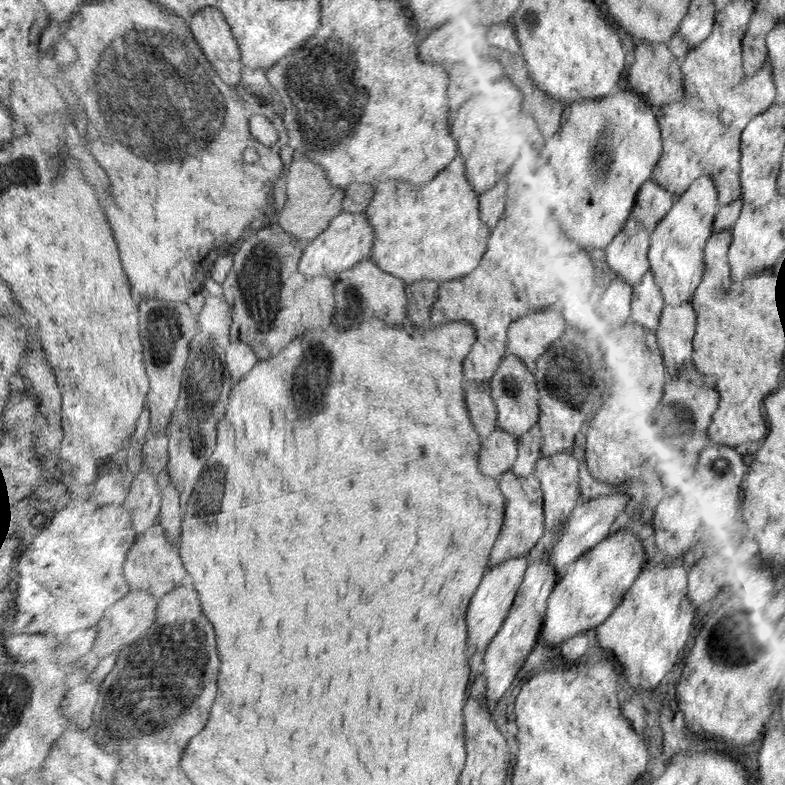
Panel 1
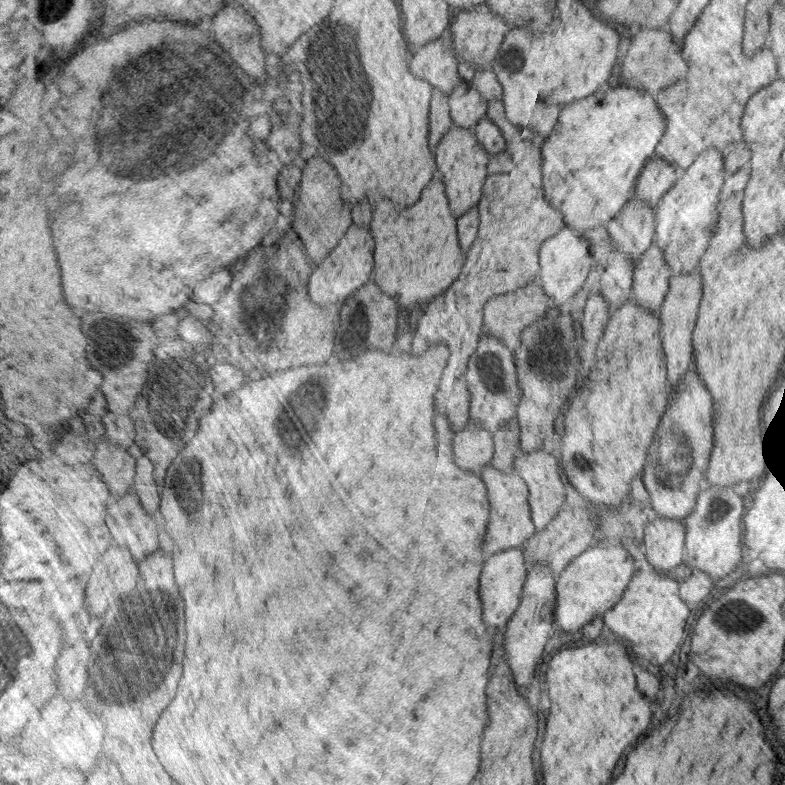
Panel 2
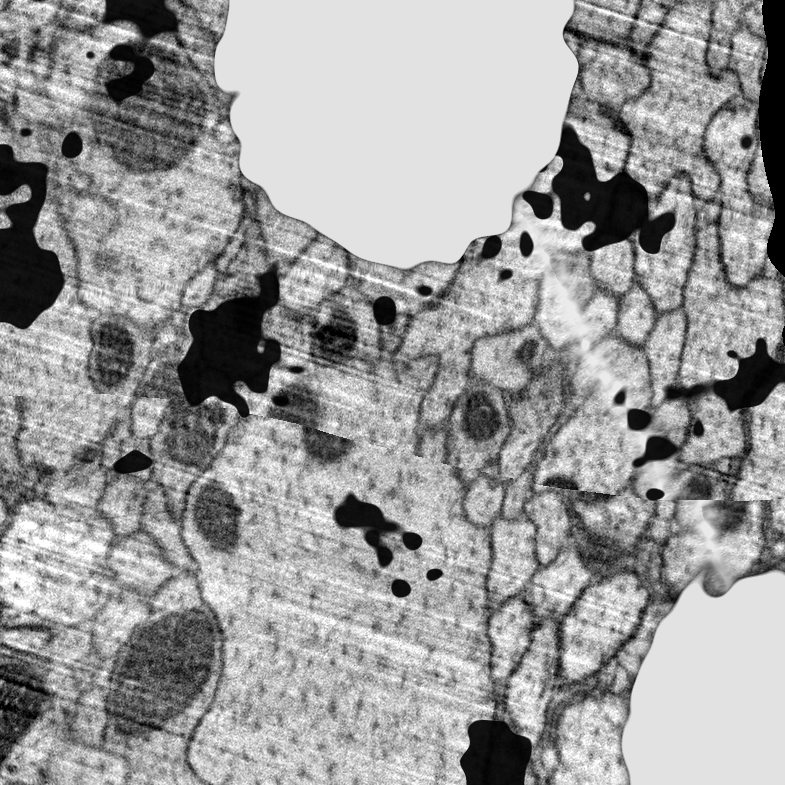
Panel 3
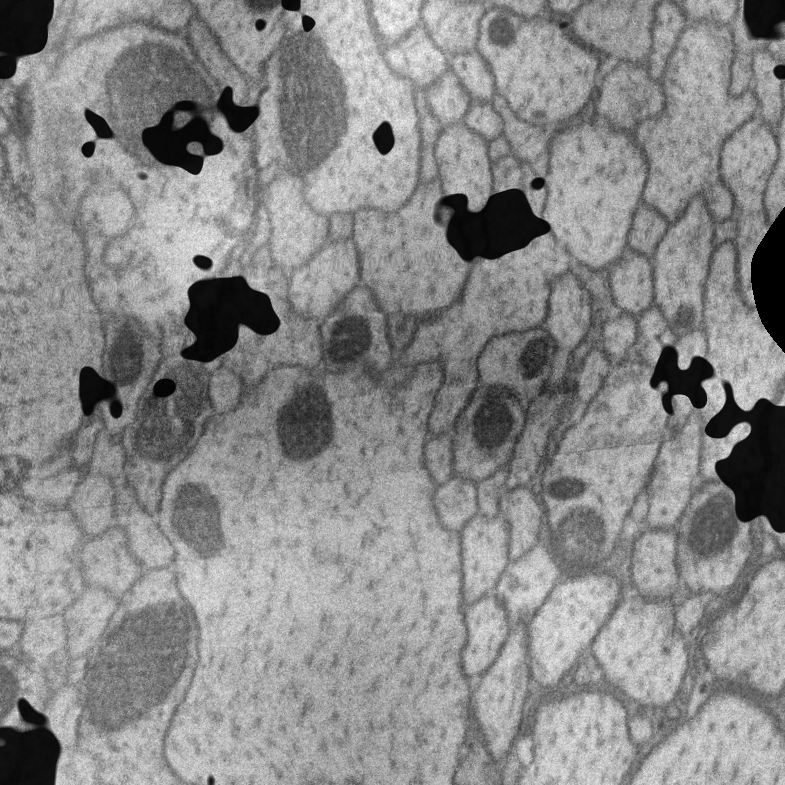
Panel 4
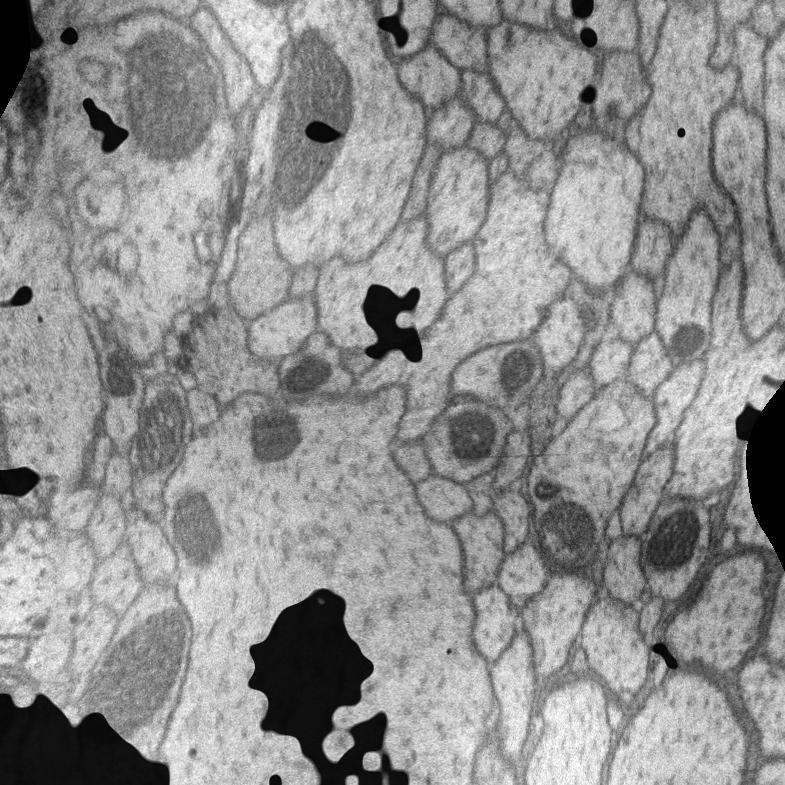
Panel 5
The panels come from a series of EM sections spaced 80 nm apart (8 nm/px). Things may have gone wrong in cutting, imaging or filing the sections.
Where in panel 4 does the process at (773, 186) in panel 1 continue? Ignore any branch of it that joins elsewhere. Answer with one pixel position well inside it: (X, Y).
(751, 154)

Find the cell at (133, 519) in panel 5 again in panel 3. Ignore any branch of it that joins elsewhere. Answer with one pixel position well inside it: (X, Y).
(168, 532)

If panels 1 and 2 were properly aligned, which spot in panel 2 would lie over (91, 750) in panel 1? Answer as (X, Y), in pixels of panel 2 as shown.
(88, 705)

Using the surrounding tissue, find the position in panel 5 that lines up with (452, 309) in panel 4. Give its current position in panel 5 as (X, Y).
(427, 329)

